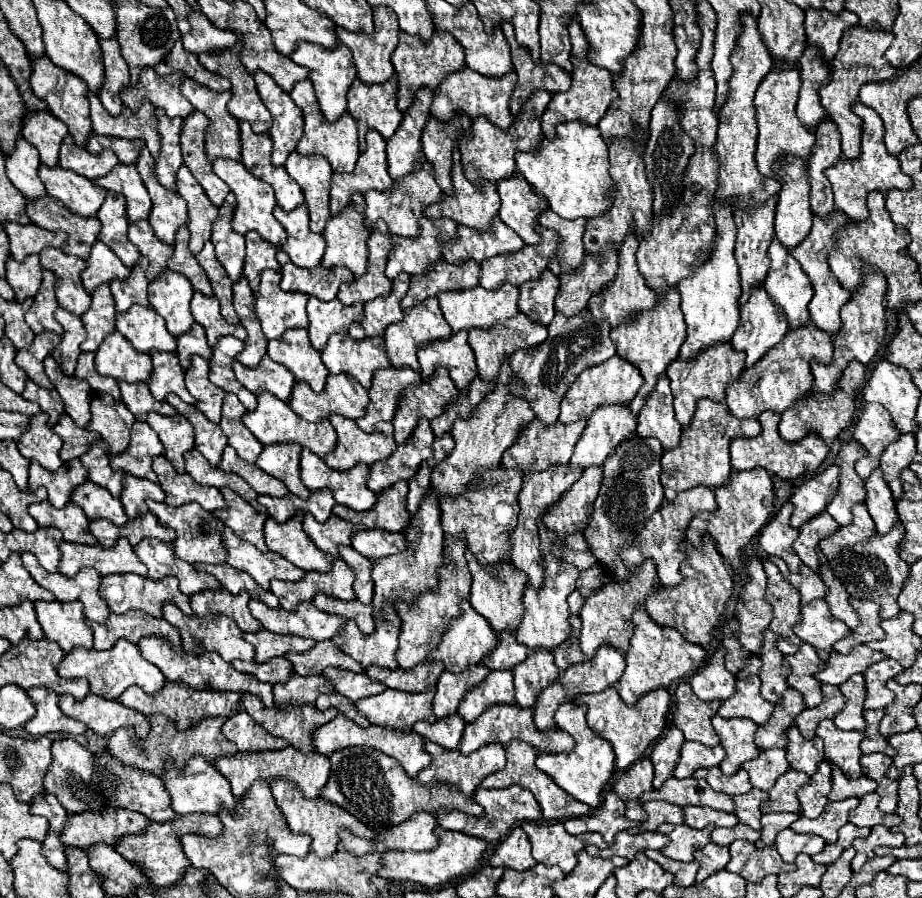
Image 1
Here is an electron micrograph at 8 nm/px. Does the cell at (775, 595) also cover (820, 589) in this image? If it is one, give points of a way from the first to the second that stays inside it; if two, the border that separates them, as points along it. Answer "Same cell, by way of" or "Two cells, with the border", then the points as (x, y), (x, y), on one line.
Two cells, with the border (767, 559), (780, 569), (784, 580), (798, 590), (801, 605)

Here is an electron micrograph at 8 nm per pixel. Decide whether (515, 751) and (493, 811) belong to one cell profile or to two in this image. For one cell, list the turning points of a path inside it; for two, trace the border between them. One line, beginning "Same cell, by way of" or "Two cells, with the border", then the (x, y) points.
Two cells, with the border (480, 785), (487, 789), (509, 788), (514, 784), (528, 788), (528, 790), (535, 794), (543, 814), (543, 819)

